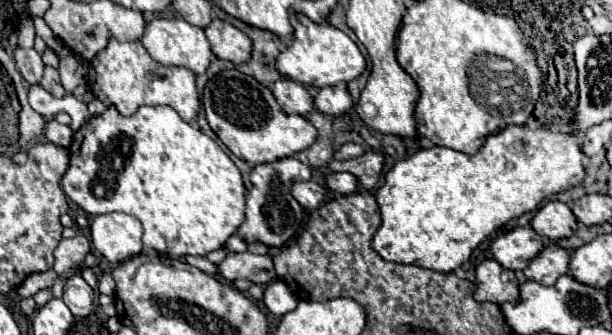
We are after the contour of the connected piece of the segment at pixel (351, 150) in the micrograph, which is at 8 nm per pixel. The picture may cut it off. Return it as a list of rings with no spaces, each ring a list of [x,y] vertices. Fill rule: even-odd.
[[[347,142],[347,144],[343,144],[343,146],[333,154],[333,158],[335,158],[335,160],[349,160],[349,158],[357,158],[357,156],[361,156],[363,152],[365,152],[363,146],[353,144],[353,142]]]

